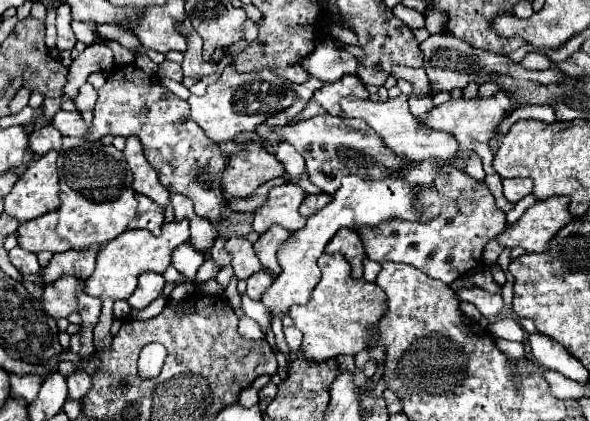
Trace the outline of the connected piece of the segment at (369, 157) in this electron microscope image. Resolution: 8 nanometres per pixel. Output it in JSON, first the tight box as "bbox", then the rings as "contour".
{"bbox":[272,116,406,194],"contour":[[[314,116],[310,120],[276,126],[272,132],[282,140],[294,146],[306,160],[306,172],[310,182],[322,192],[334,194],[341,185],[346,174],[362,174],[362,178],[382,178],[386,170],[400,170],[406,166],[404,160],[394,158],[374,130],[366,126],[362,120],[350,120],[342,116]]]}

